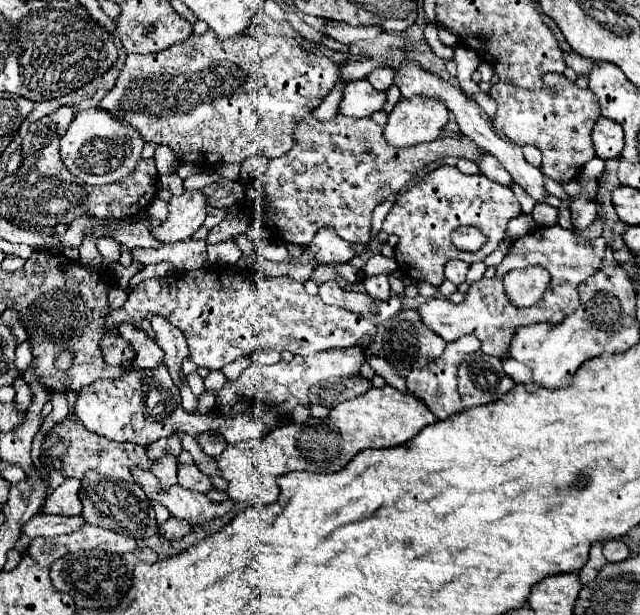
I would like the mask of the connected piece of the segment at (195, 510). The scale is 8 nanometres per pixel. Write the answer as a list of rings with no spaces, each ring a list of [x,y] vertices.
[[[132,466],[132,476],[134,476],[134,482],[146,492],[146,496],[152,502],[162,504],[164,508],[170,510],[172,516],[184,518],[196,528],[202,528],[204,524],[224,516],[234,506],[234,502],[230,502],[230,500],[226,500],[222,504],[214,504],[204,494],[182,490],[182,486],[178,486],[178,484],[174,484],[170,488],[160,488],[160,482],[152,474],[152,470],[144,470],[140,466]]]

